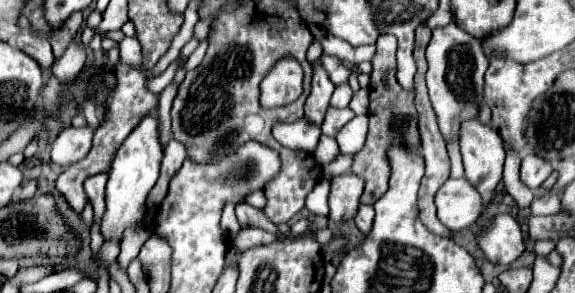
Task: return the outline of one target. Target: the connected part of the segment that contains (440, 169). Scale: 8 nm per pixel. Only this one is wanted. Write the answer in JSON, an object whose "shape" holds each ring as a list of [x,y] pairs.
{"shape":[[[420,25],[416,29],[416,47],[414,47],[414,61],[418,65],[418,71],[416,71],[416,77],[414,77],[414,93],[416,93],[416,109],[420,113],[420,137],[422,137],[422,155],[424,155],[424,161],[426,161],[426,173],[422,177],[422,183],[420,183],[420,191],[418,191],[418,209],[420,209],[420,221],[424,227],[428,227],[432,233],[440,235],[440,237],[452,237],[452,231],[446,229],[438,217],[436,217],[436,205],[434,205],[434,195],[436,191],[444,185],[444,181],[448,179],[450,175],[450,159],[448,159],[448,153],[446,153],[446,143],[440,135],[440,129],[438,129],[438,117],[430,105],[430,99],[428,99],[428,89],[426,89],[426,81],[424,81],[424,75],[426,75],[426,59],[424,59],[424,51],[426,51],[426,45],[430,41],[430,35],[432,31],[428,29],[428,25]]]}

